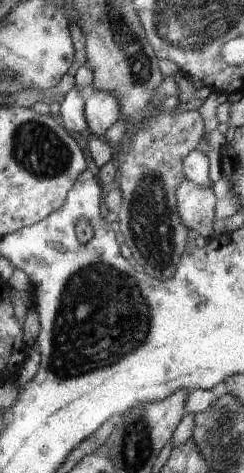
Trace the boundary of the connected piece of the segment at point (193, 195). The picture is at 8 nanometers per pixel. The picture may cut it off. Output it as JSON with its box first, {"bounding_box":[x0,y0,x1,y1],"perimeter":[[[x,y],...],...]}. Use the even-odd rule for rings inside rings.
{"bounding_box":[176,178,217,239],"perimeter":[[[185,178],[176,191],[177,211],[184,226],[195,229],[209,239],[215,236],[213,231],[214,207],[217,198],[212,186],[201,187]]]}

